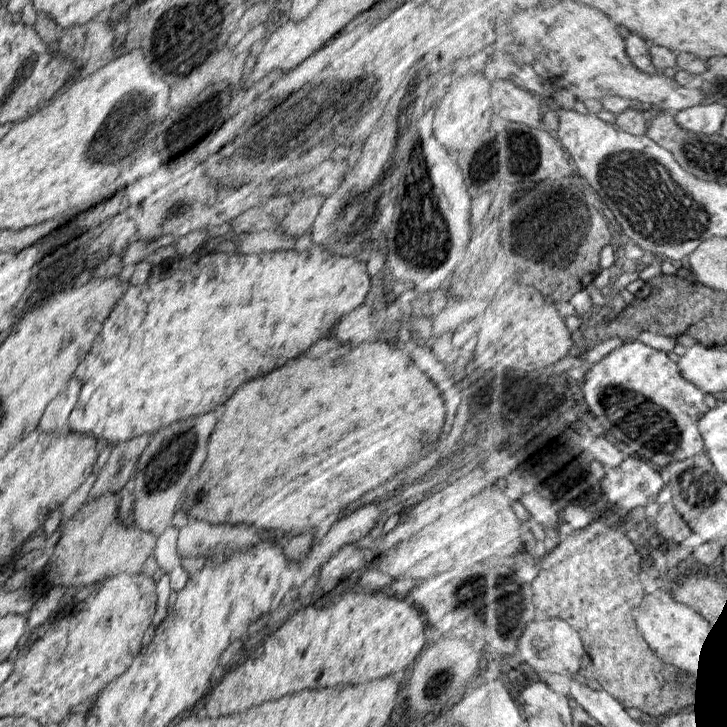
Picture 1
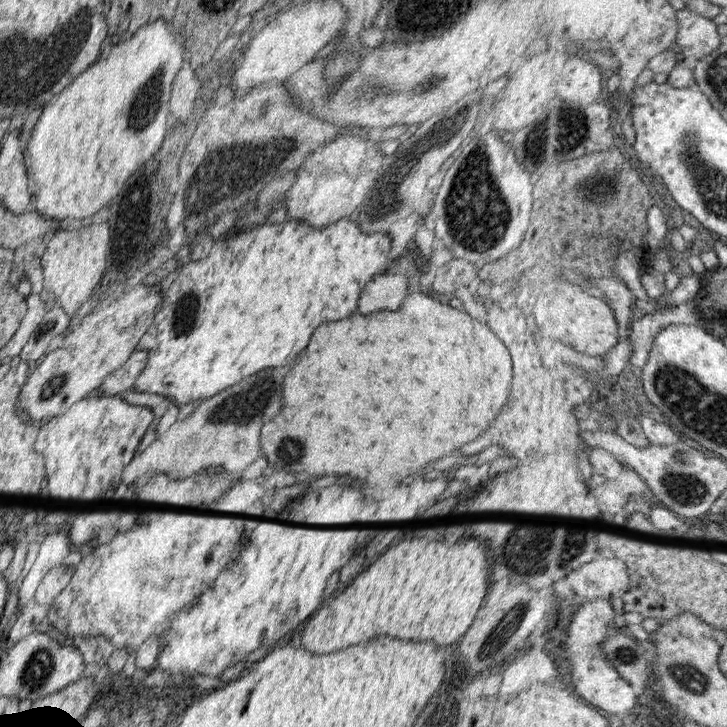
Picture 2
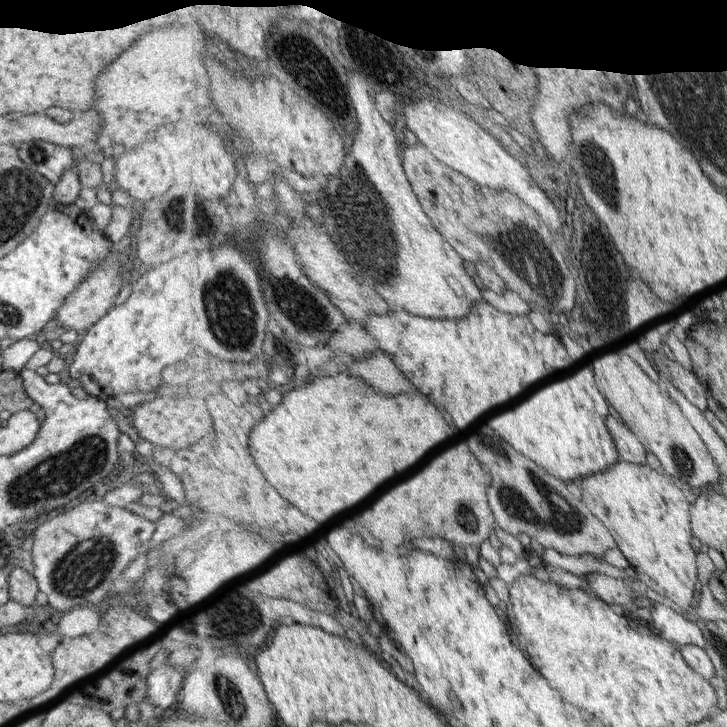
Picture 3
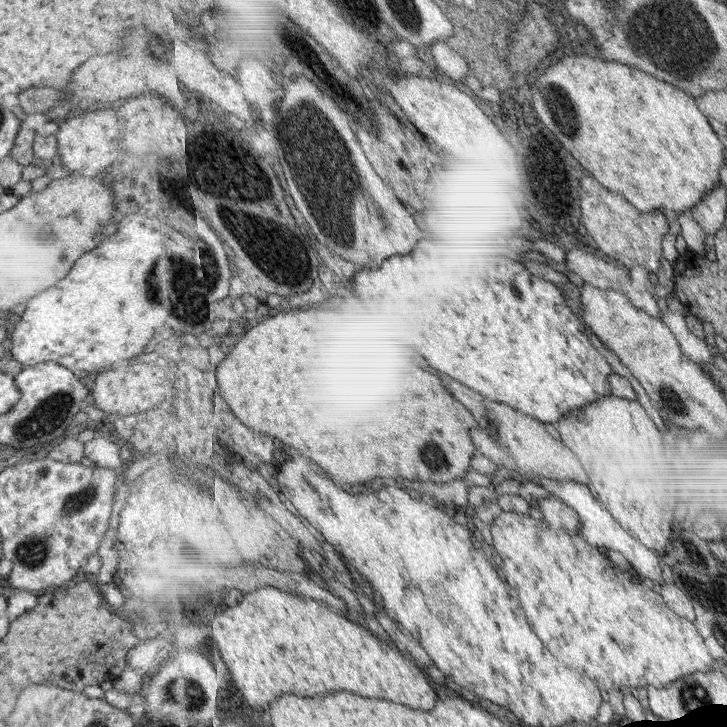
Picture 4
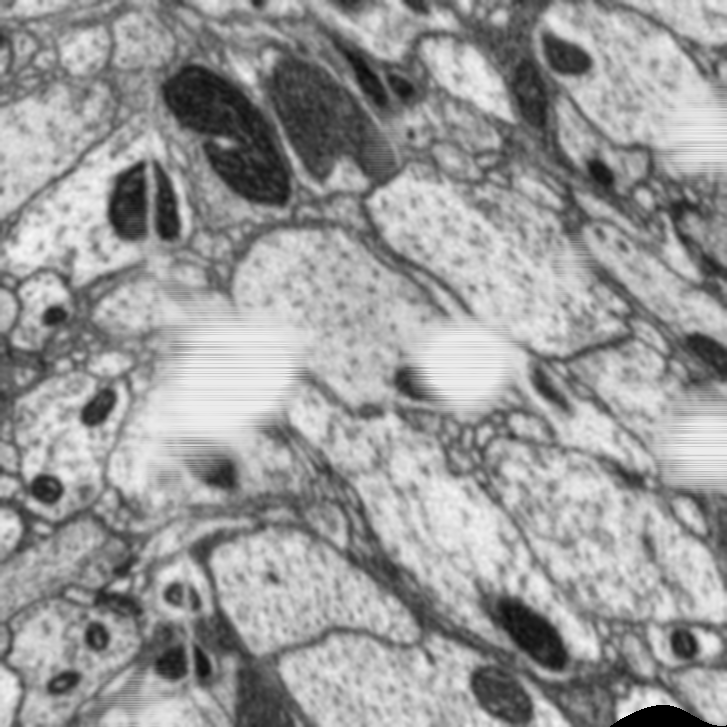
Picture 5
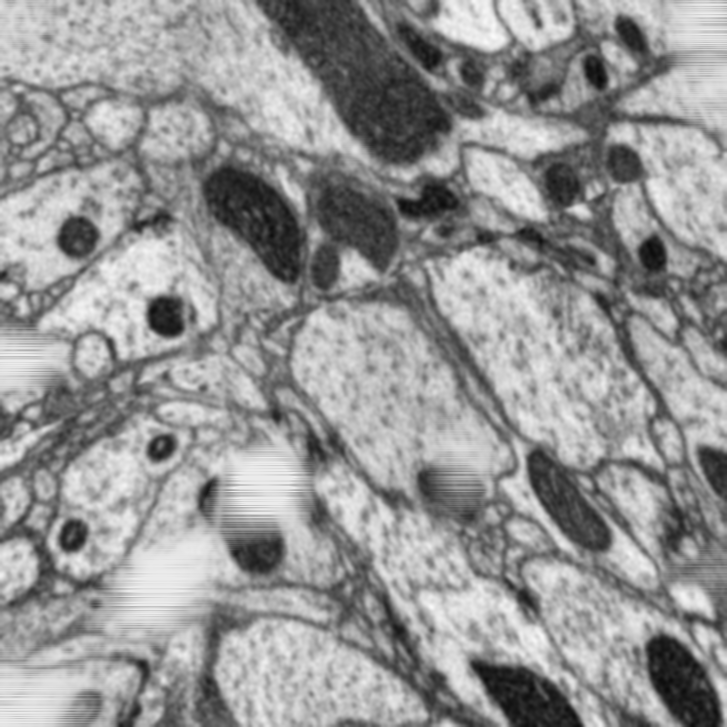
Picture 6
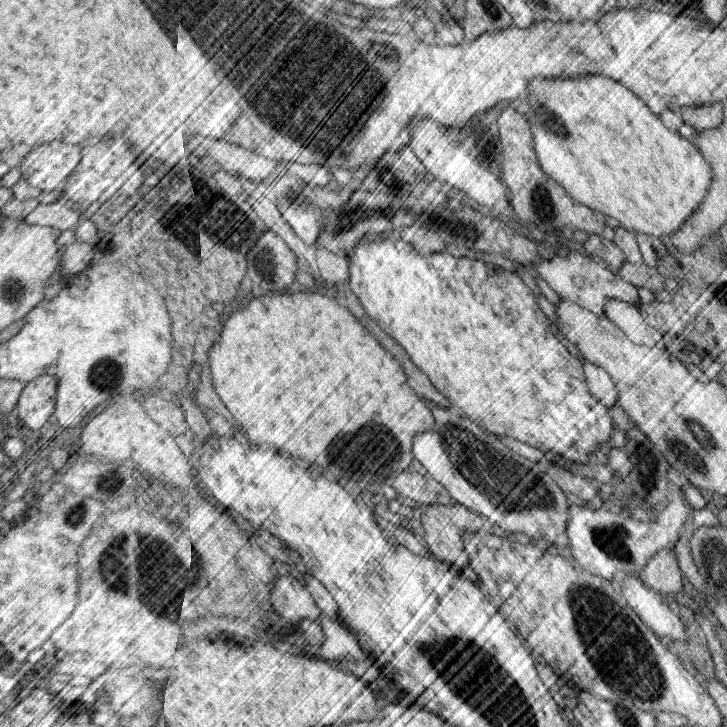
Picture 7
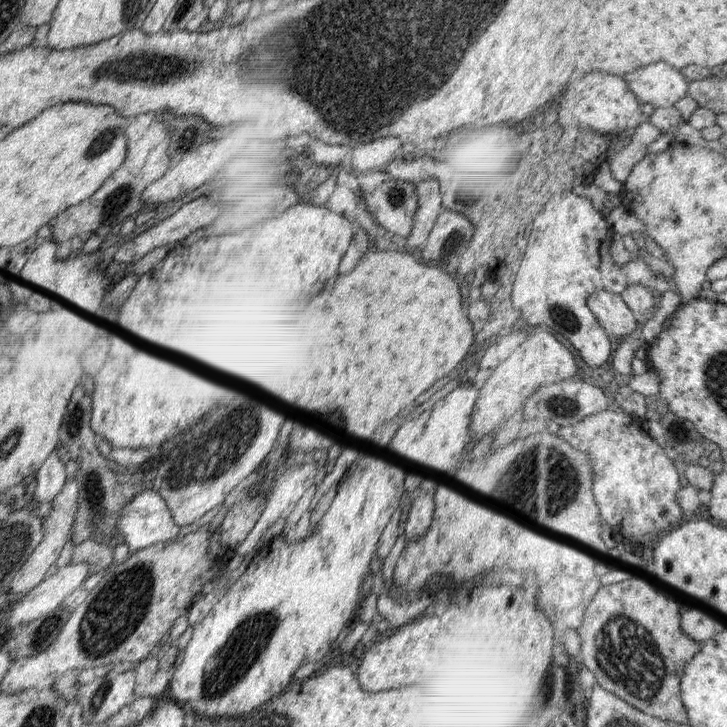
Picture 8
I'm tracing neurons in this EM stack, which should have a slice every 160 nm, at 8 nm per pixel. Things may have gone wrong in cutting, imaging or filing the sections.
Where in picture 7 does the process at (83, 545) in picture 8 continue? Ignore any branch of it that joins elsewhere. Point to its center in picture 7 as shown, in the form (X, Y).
(666, 574)

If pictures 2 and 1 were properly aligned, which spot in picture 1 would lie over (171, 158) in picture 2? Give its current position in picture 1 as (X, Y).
(126, 183)

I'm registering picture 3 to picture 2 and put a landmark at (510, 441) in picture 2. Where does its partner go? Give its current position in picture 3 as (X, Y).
(279, 530)

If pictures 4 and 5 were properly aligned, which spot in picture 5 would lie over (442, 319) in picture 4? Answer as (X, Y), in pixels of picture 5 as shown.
(440, 248)

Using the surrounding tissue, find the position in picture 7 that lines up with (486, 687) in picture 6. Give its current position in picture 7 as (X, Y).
(437, 672)

